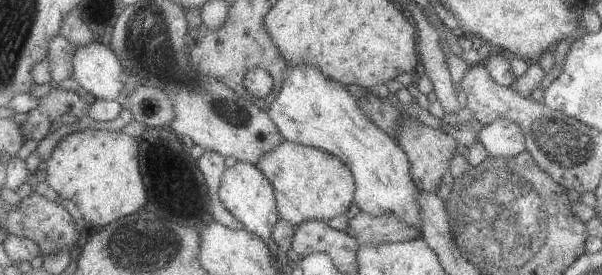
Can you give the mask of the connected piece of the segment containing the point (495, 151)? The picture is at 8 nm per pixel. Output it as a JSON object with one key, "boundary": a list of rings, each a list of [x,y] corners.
{"boundary":[[[506,119],[484,125],[478,134],[481,144],[494,157],[514,157],[526,149],[524,132],[520,126]]]}

